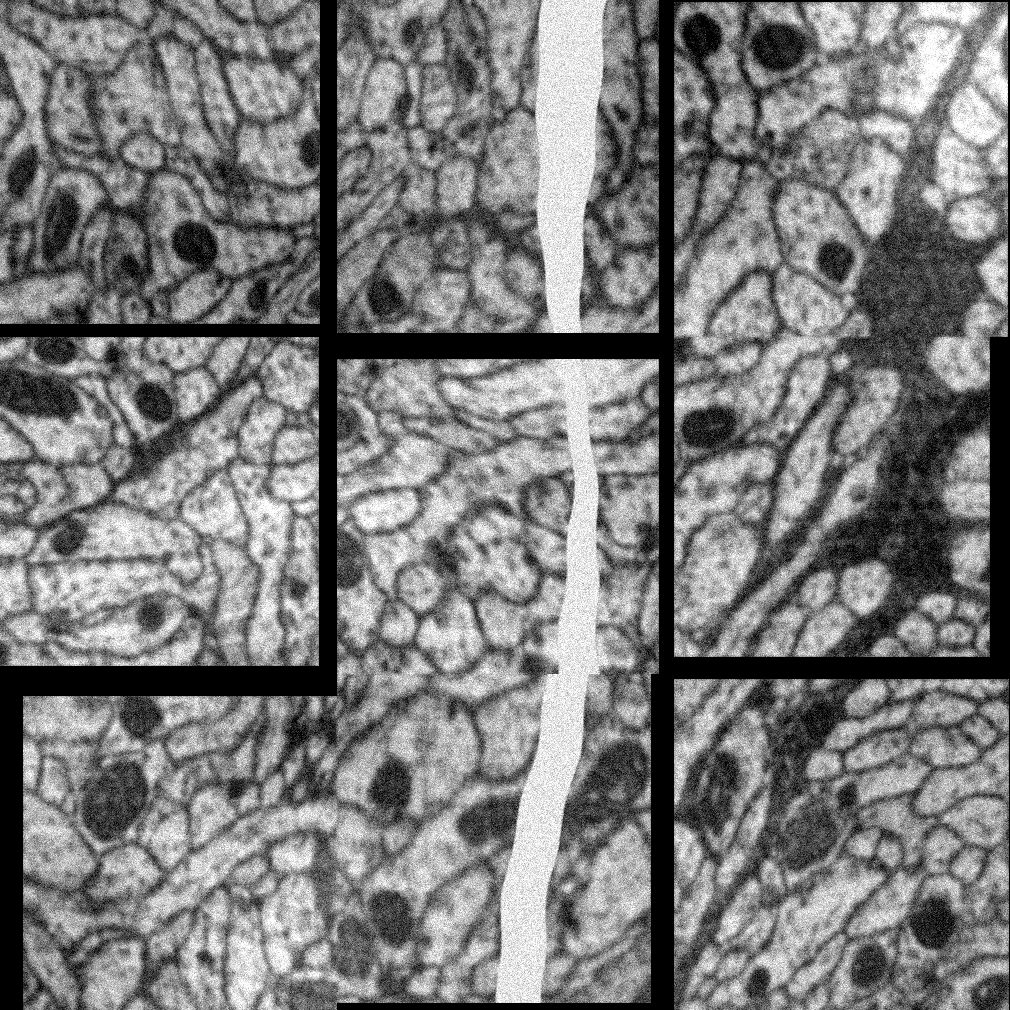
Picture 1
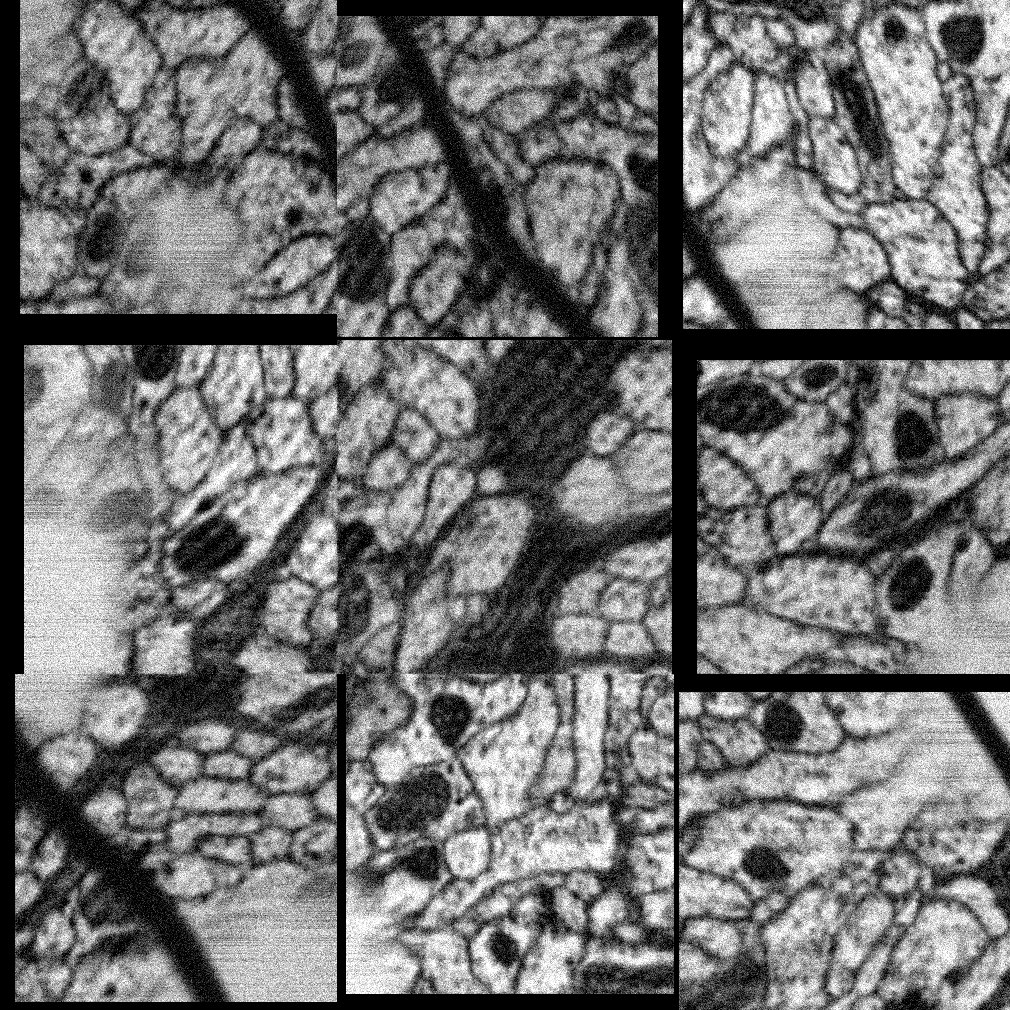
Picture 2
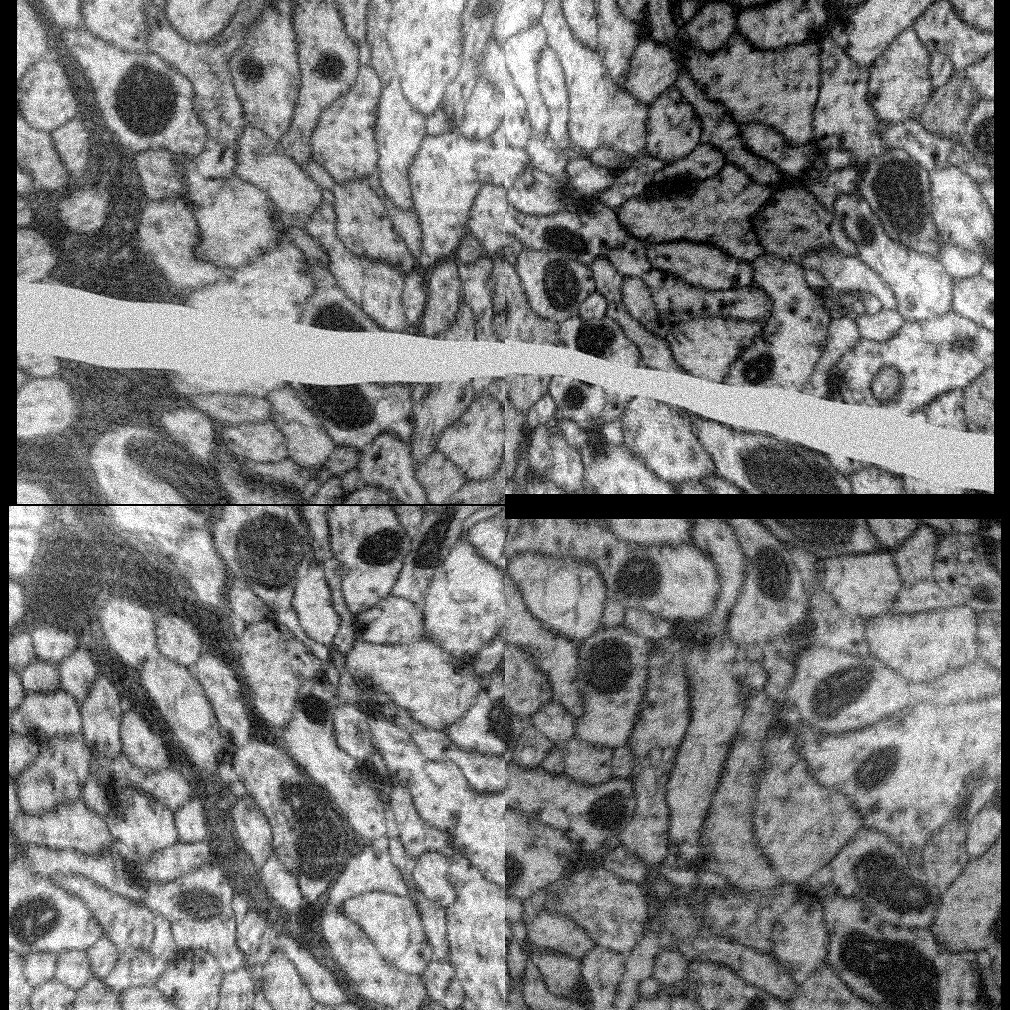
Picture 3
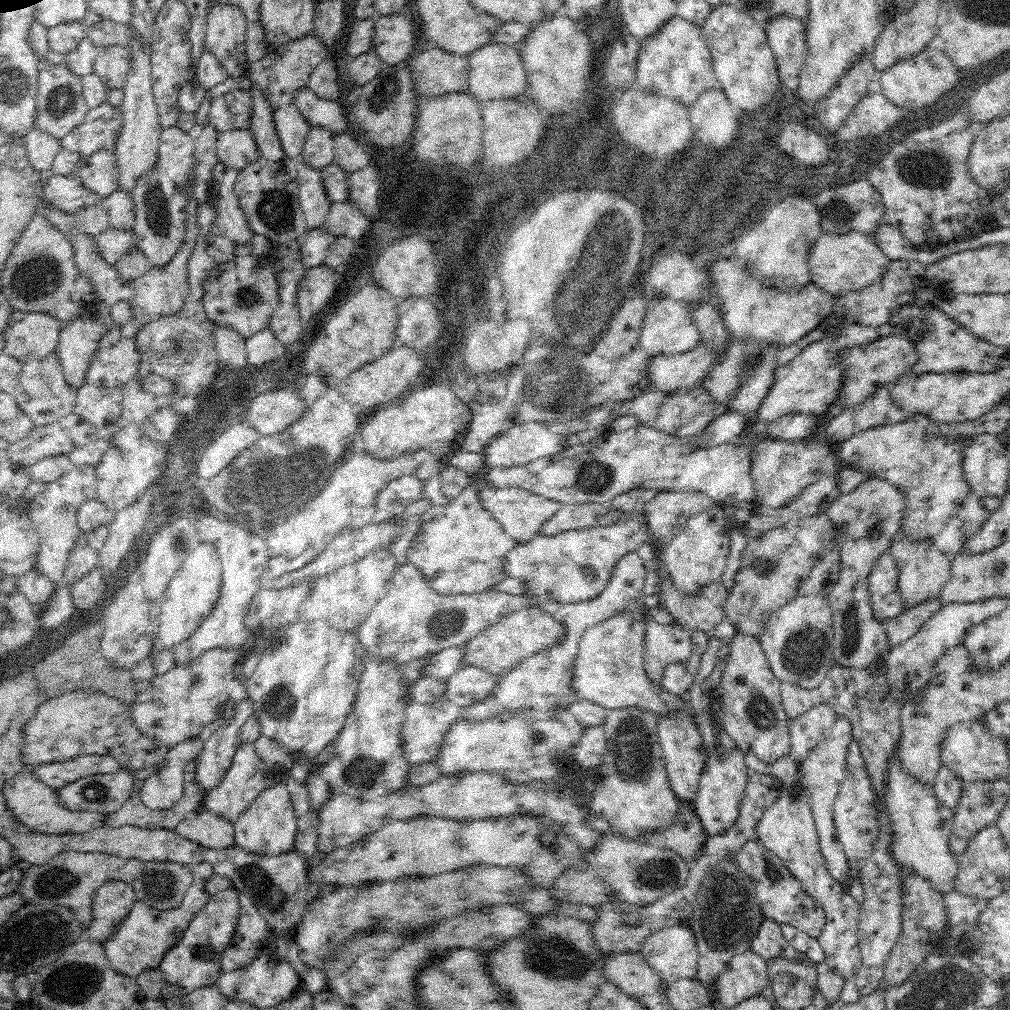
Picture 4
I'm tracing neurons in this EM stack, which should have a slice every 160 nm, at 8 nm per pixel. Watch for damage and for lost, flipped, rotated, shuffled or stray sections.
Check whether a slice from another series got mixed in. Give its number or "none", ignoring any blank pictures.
none

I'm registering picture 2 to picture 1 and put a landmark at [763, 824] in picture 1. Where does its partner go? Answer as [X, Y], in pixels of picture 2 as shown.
[66, 871]

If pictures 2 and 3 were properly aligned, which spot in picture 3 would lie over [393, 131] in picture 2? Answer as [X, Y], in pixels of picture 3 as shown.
[561, 534]

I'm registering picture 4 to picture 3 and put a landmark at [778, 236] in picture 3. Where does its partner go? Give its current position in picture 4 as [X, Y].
[891, 877]

